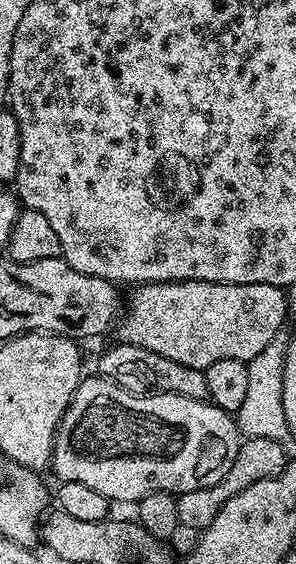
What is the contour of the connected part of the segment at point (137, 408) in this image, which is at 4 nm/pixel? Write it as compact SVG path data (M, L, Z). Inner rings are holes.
M102 375L94 376L84 376L82 383L77 387L77 391L73 395L73 399L69 403L69 407L65 411L65 415L55 432L53 470L55 469L55 473L59 476L58 480L60 482L76 481L77 483L85 483L85 487L93 487L93 491L97 491L100 495L105 495L108 502L111 503L115 503L115 501L131 501L131 503L137 503L147 493L165 491L166 493L178 495L204 489L205 487L213 487L217 483L221 483L221 479L225 479L225 475L229 475L229 471L233 467L233 459L237 459L241 444L239 423L232 414L226 413L221 407L211 404L210 400L198 401L197 399L189 399L185 395L164 393L162 391L152 392L152 397L143 397L144 395L131 393L129 390L123 389L120 385L115 384L114 381L108 381Z

